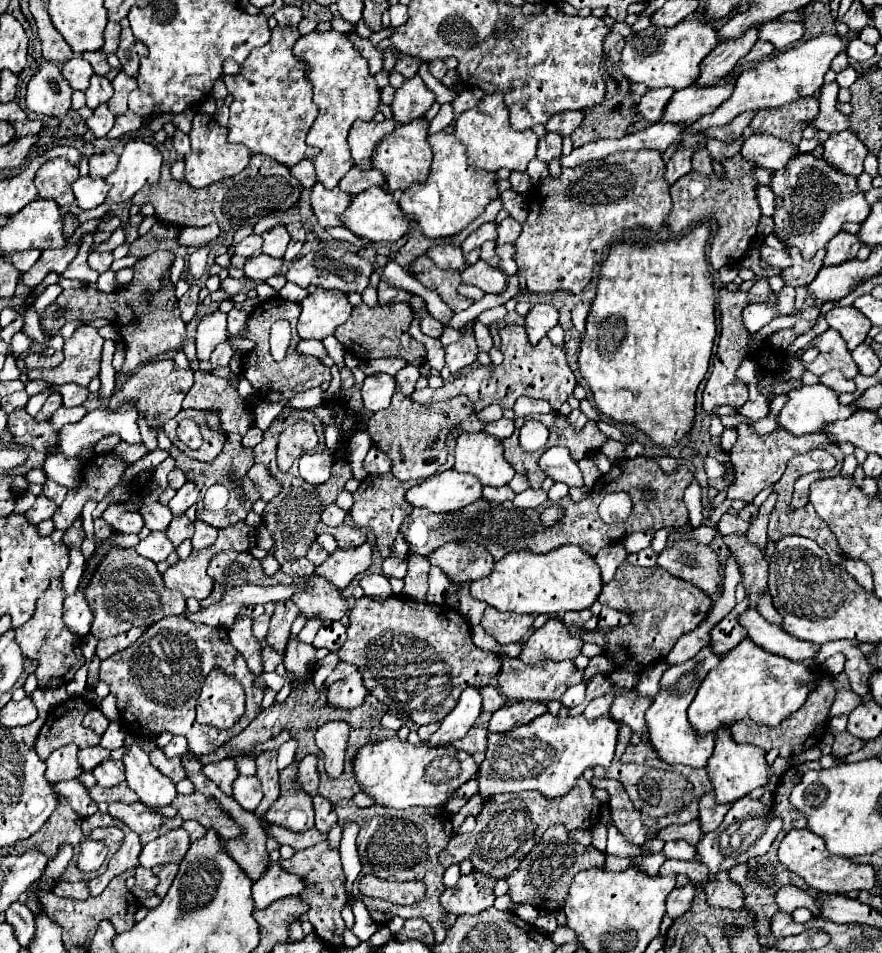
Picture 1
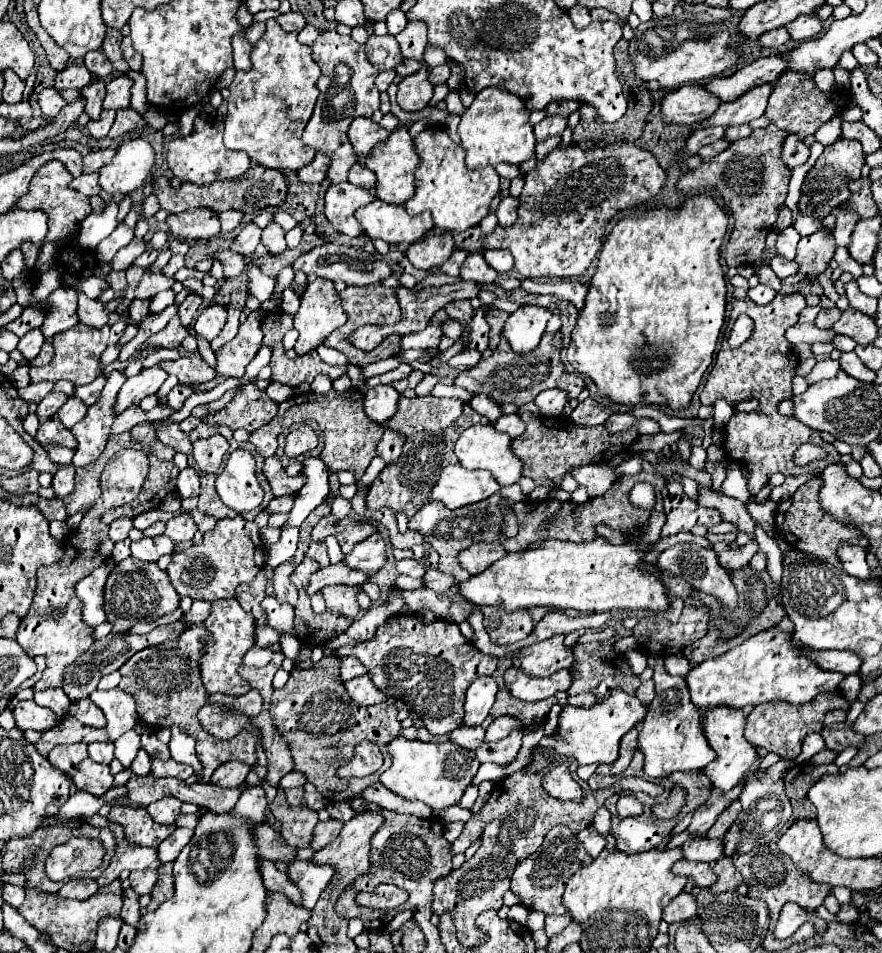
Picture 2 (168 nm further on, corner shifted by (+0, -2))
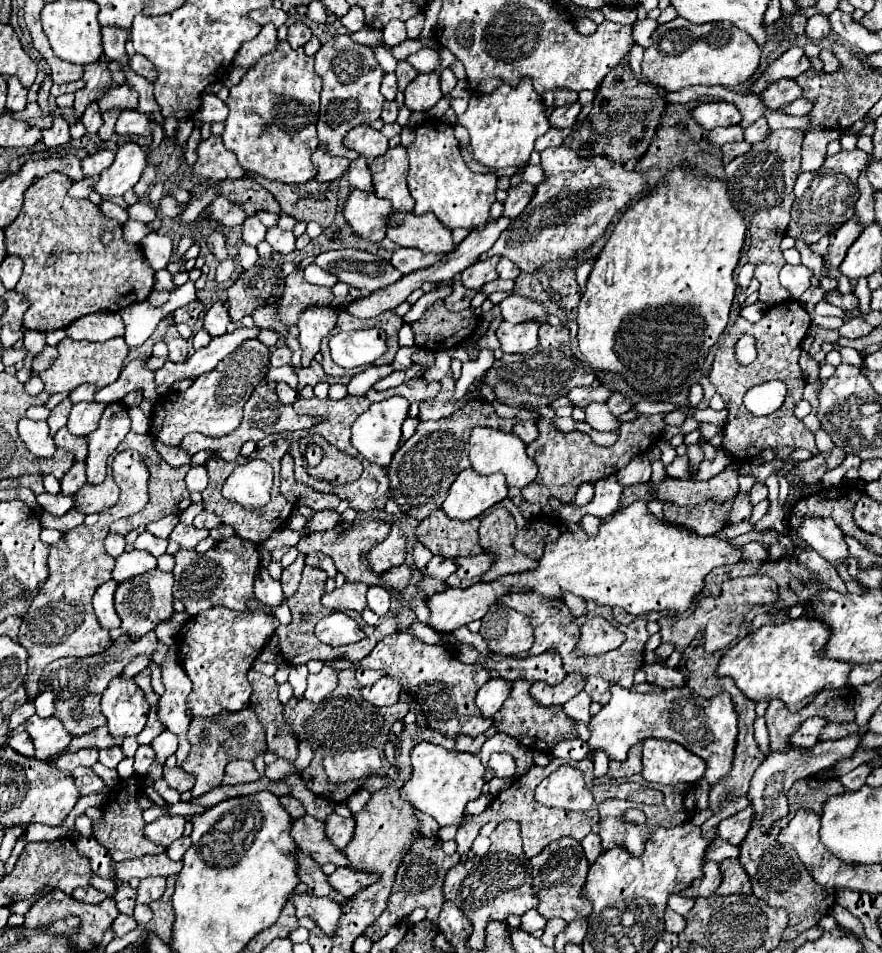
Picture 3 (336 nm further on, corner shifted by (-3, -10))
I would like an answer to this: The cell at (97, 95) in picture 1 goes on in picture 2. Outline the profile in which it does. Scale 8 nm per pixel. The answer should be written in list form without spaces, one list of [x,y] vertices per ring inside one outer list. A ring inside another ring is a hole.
[[[93,79],[89,85],[85,85],[81,89],[81,97],[85,101],[85,111],[91,115],[91,119],[99,119],[105,95],[107,95],[107,85],[103,79]]]

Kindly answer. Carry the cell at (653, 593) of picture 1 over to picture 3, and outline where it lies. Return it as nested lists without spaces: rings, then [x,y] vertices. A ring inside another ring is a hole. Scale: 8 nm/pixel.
[[[766,575],[730,579],[730,581],[726,581],[722,585],[722,595],[720,597],[702,597],[698,601],[696,609],[688,617],[684,617],[684,619],[680,619],[680,617],[662,617],[660,619],[662,641],[672,641],[678,651],[684,651],[688,641],[692,641],[694,635],[702,631],[704,633],[704,649],[708,653],[724,649],[732,639],[738,637],[740,623],[742,623],[744,615],[750,611],[750,607],[758,605],[758,603],[774,603],[776,597],[778,597],[778,587]]]

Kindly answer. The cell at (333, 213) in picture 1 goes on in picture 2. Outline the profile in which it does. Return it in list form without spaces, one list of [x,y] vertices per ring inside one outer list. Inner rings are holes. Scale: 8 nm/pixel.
[[[347,181],[341,185],[331,185],[325,193],[325,217],[327,221],[343,235],[349,237],[357,237],[361,235],[361,225],[357,223],[357,219],[353,217],[355,209],[363,207],[365,203],[371,203],[373,197],[369,195],[369,191],[349,185]]]

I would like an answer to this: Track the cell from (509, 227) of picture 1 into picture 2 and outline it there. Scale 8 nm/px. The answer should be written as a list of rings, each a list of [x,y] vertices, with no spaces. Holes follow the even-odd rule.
[[[505,197],[499,207],[497,207],[497,219],[499,219],[499,225],[503,229],[509,229],[513,227],[513,223],[517,221],[517,207],[519,207],[519,199],[513,199],[513,197]]]

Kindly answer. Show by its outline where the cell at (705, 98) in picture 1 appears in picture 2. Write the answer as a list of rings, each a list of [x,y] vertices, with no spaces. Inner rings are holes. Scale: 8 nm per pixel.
[[[781,55],[763,57],[763,59],[757,59],[757,61],[741,67],[739,71],[735,71],[729,77],[713,77],[703,87],[711,95],[715,95],[721,103],[727,103],[727,101],[739,99],[741,95],[749,93],[757,85],[771,83],[773,79],[777,79],[777,75],[783,69],[785,69],[785,59],[781,59]]]

